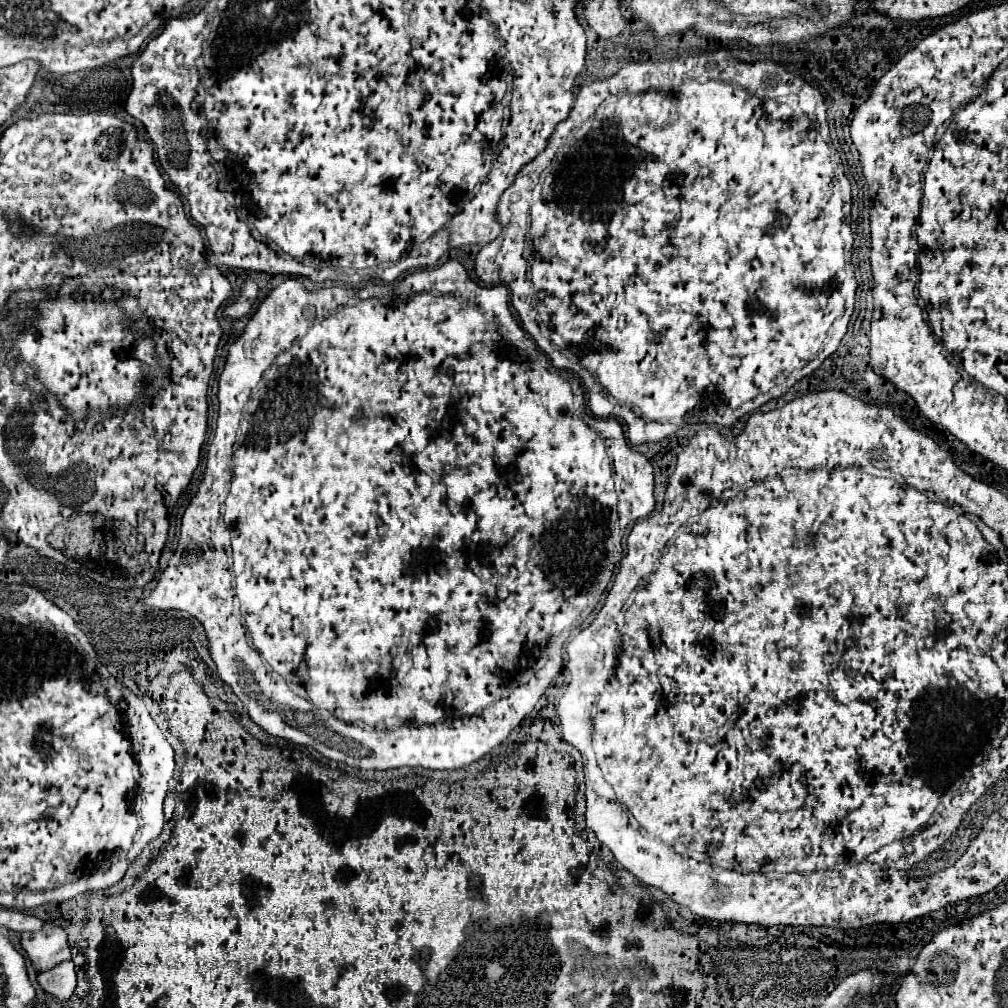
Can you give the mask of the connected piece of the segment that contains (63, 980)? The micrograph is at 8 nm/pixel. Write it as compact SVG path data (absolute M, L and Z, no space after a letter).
M63 961L49 971L37 973L37 981L45 991L55 995L59 1001L67 1001L73 995L75 985L77 985L75 965L73 961Z

